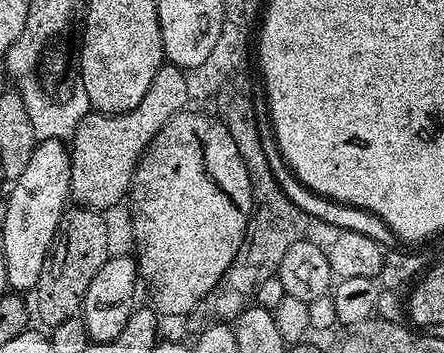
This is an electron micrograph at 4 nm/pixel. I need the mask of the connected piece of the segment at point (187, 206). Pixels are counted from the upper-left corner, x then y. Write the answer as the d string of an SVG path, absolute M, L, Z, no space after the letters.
M204 113L196 117L178 117L177 120L173 121L171 127L163 130L163 135L157 136L154 145L147 147L145 154L139 159L139 164L135 166L129 192L130 203L131 227L135 230L135 251L133 250L133 255L137 260L138 278L141 280L142 286L144 283L147 286L148 293L151 294L152 304L150 303L150 306L160 316L179 315L179 317L186 317L193 309L193 305L197 305L197 301L201 301L201 297L205 297L205 293L209 293L209 289L213 289L213 285L217 285L217 281L221 281L225 269L229 269L229 265L237 257L237 253L243 244L247 222L251 219L253 210L252 185L249 173L245 169L243 153L237 149L237 141L233 141L233 137L229 137L229 129L225 129L223 122L213 115Z

